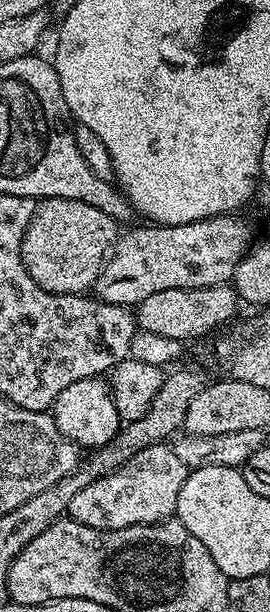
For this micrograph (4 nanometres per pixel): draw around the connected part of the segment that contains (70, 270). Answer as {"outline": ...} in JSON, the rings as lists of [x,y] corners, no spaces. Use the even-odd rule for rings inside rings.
{"outline":[[[51,196],[35,207],[34,217],[28,222],[22,239],[22,264],[28,270],[32,282],[49,292],[72,296],[93,289],[102,266],[110,255],[116,239],[116,222],[88,206],[88,202],[76,202],[68,198]]]}

